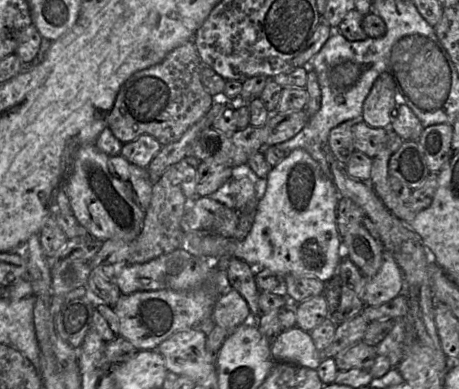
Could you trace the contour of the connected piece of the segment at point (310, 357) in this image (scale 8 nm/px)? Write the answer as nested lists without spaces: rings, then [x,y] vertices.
[[[295,326],[283,330],[271,347],[274,361],[317,369],[322,359],[309,332]]]

